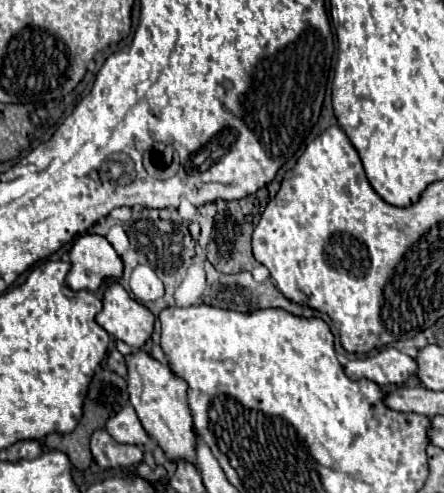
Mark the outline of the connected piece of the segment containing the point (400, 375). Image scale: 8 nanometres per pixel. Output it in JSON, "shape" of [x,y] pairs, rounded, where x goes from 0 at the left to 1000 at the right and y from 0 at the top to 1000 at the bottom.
{"shape":[[[867,706],[840,722],[786,730],[773,746],[791,771],[809,771],[822,763],[854,783],[903,783],[917,775],[921,763],[939,755],[939,734],[890,706]]]}

